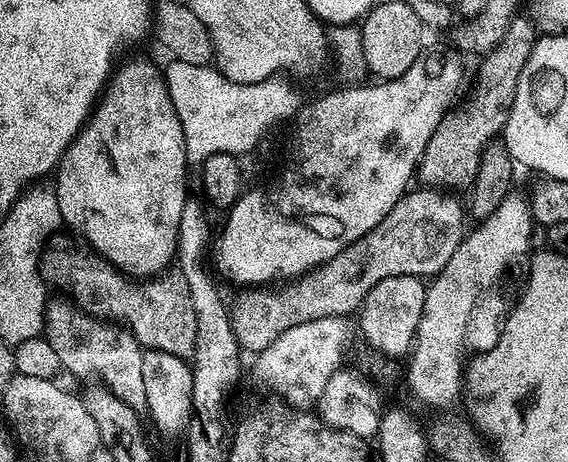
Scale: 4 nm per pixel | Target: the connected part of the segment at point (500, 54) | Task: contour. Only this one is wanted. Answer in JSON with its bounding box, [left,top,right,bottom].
[415,22,539,192]

